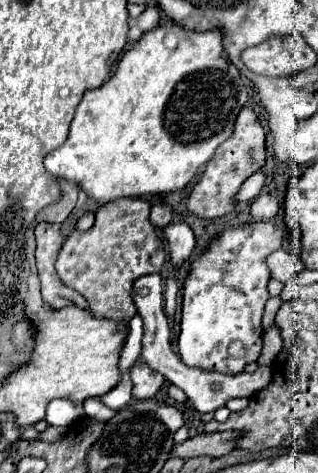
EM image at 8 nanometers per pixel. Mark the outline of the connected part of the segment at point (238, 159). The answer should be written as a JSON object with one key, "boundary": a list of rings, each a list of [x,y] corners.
{"boundary":[[[243,107],[237,121],[235,121],[235,131],[233,135],[219,145],[215,151],[215,157],[207,161],[205,171],[201,173],[199,183],[193,187],[189,199],[187,199],[187,209],[195,213],[197,217],[213,219],[213,217],[223,217],[235,209],[235,193],[243,185],[247,177],[263,169],[265,165],[265,131],[257,119],[257,115],[249,109]]]}

